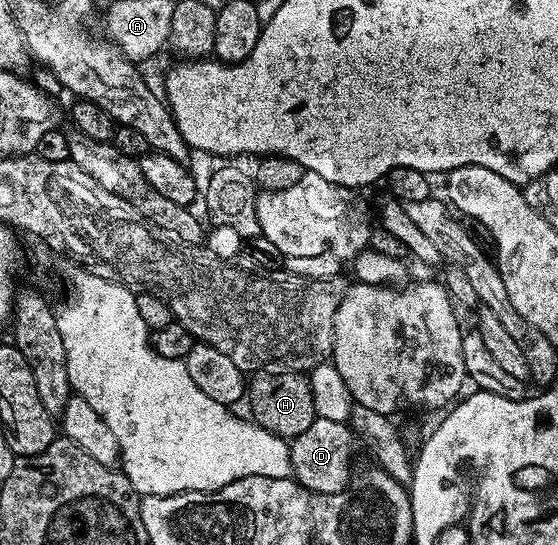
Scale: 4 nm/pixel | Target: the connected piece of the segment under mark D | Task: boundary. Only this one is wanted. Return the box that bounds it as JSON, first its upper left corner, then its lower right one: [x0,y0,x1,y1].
[290,418,357,494]

